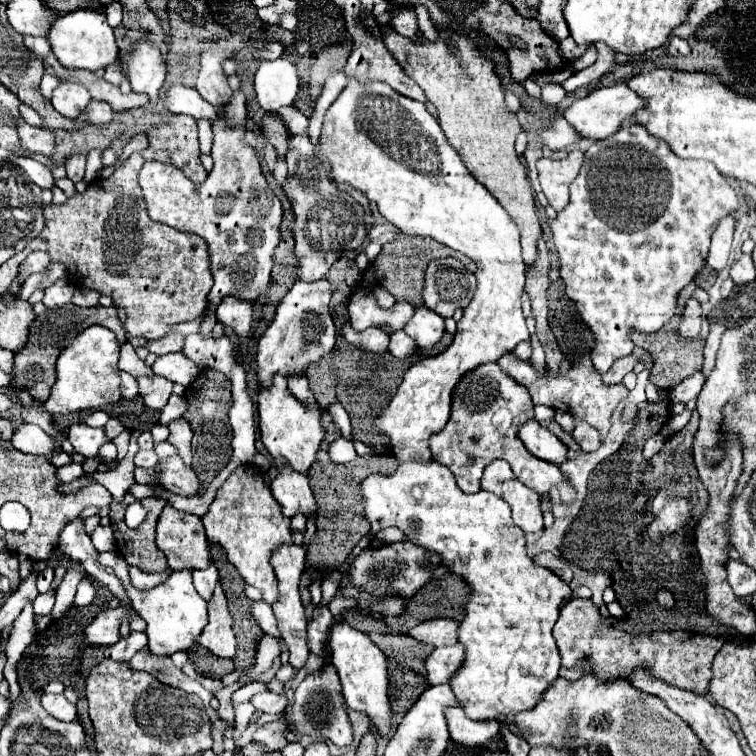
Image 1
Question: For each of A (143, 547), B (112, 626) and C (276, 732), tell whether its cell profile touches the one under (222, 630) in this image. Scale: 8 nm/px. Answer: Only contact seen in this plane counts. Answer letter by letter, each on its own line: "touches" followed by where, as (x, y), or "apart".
A: apart
B: apart
C: apart

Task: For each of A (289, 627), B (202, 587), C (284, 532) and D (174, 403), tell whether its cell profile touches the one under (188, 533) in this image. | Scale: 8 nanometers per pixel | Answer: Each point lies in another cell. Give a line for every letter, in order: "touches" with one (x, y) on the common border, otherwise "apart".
A: apart
B: touches (202, 568)
C: touches (204, 530)
D: apart

